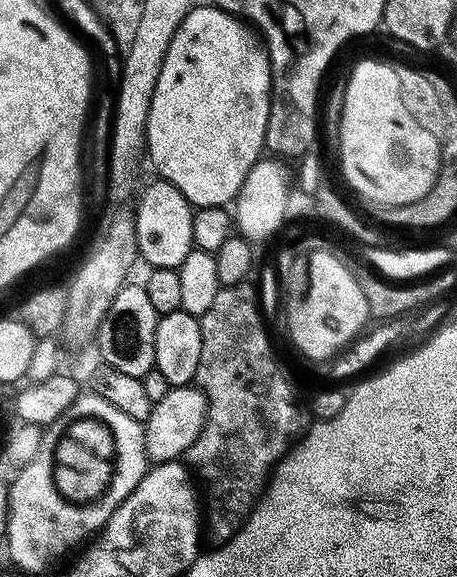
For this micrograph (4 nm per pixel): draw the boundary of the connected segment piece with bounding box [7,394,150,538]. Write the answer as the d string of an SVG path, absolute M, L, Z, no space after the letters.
M97 394L89 395L79 395L73 404L65 410L65 413L68 416L98 414L98 416L106 418L112 424L112 428L116 430L116 436L108 436L110 438L110 452L108 454L100 454L104 464L110 464L116 458L116 466L114 466L116 468L116 476L110 476L106 486L100 488L104 494L110 490L106 500L98 502L96 506L92 506L88 510L74 510L72 506L64 504L56 496L56 492L52 488L52 482L50 482L50 476L48 476L52 446L54 446L54 442L56 442L56 438L58 438L58 434L60 434L60 430L64 426L64 422L56 420L43 429L40 449L33 460L21 469L15 477L16 485L11 485L7 532L85 532L89 538L95 537L100 529L103 528L104 523L112 517L110 510L118 510L118 506L122 501L138 486L138 482L142 482L144 473L150 467L148 455L144 451L144 429L142 424L135 421L130 414L123 413L122 410L111 405L106 398Z

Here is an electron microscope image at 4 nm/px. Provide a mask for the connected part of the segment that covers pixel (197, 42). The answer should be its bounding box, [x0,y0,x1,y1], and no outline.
[146,7,274,208]

